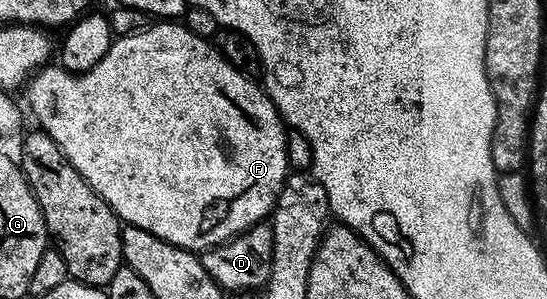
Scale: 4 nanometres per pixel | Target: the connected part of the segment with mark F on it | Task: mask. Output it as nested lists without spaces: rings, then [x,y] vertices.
[[[156,21],[133,35],[113,38],[110,49],[94,69],[73,73],[65,71],[59,65],[45,65],[28,80],[28,107],[37,119],[39,130],[45,131],[62,149],[74,169],[94,188],[110,205],[110,209],[127,226],[146,229],[154,237],[170,245],[180,247],[183,251],[203,253],[212,247],[248,231],[255,223],[263,223],[271,216],[285,180],[290,174],[286,141],[288,131],[281,119],[278,109],[272,103],[267,90],[256,84],[253,76],[246,75],[220,52],[219,46],[209,40],[198,37],[189,27],[180,21]]]

